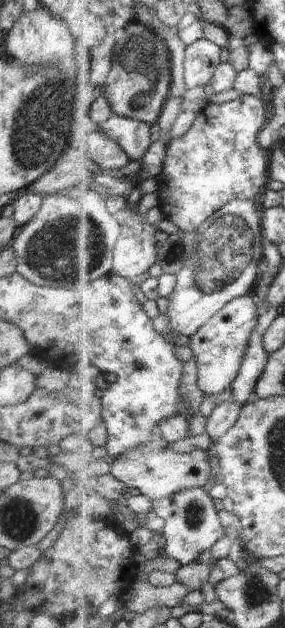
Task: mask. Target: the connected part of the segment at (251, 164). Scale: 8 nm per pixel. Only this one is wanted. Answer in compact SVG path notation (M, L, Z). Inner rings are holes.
M244 94L222 105L211 103L197 115L193 127L181 138L171 140L166 149L159 193L165 217L186 232L200 229L201 225L219 212L224 205L236 199L256 199L267 188L269 178L269 153L263 149L259 137L268 123L266 105L261 96Z

